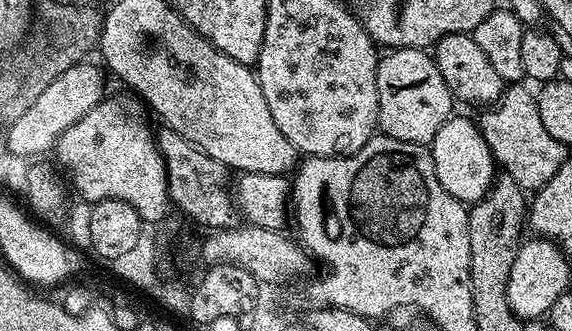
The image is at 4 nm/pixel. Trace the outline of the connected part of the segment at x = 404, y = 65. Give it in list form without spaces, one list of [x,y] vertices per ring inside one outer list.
[[[395,47],[379,58],[376,73],[378,131],[396,141],[429,145],[440,125],[455,114],[454,94],[444,85],[433,54],[420,47]]]

